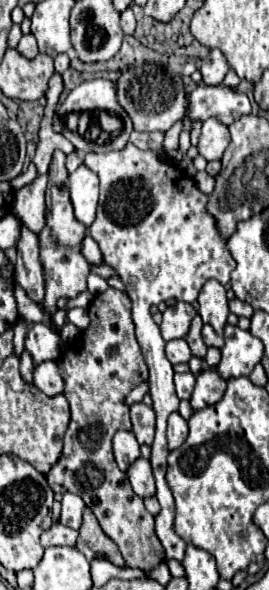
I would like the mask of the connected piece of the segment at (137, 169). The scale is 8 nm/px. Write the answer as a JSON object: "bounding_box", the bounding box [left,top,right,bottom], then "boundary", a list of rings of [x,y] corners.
{"bounding_box":[84,144,232,562],"boundary":[[[126,144],[122,150],[108,152],[108,154],[88,152],[84,158],[84,164],[88,168],[92,168],[100,178],[100,202],[98,202],[98,210],[96,210],[96,220],[90,226],[90,236],[100,246],[104,262],[118,272],[118,278],[128,288],[128,296],[132,300],[132,318],[136,324],[136,338],[140,342],[140,348],[144,352],[144,358],[146,358],[146,364],[150,370],[150,396],[154,400],[152,408],[156,412],[156,438],[152,444],[150,464],[152,464],[154,478],[156,478],[156,498],[162,506],[160,516],[156,516],[156,534],[166,550],[166,560],[174,558],[174,560],[182,562],[186,544],[184,544],[184,540],[180,540],[180,536],[176,536],[176,532],[172,528],[172,492],[164,478],[166,476],[166,458],[168,458],[166,418],[178,410],[180,400],[174,392],[174,382],[172,382],[174,370],[164,352],[166,342],[160,336],[156,322],[152,320],[150,306],[166,302],[171,298],[192,303],[198,298],[198,292],[204,286],[204,282],[210,278],[218,280],[220,284],[228,284],[230,272],[232,272],[232,254],[228,252],[228,248],[224,248],[224,238],[220,236],[216,218],[206,210],[208,194],[204,194],[196,186],[194,178],[190,178],[188,172],[182,170],[176,162],[162,158],[160,150],[140,150],[134,144]]]}

